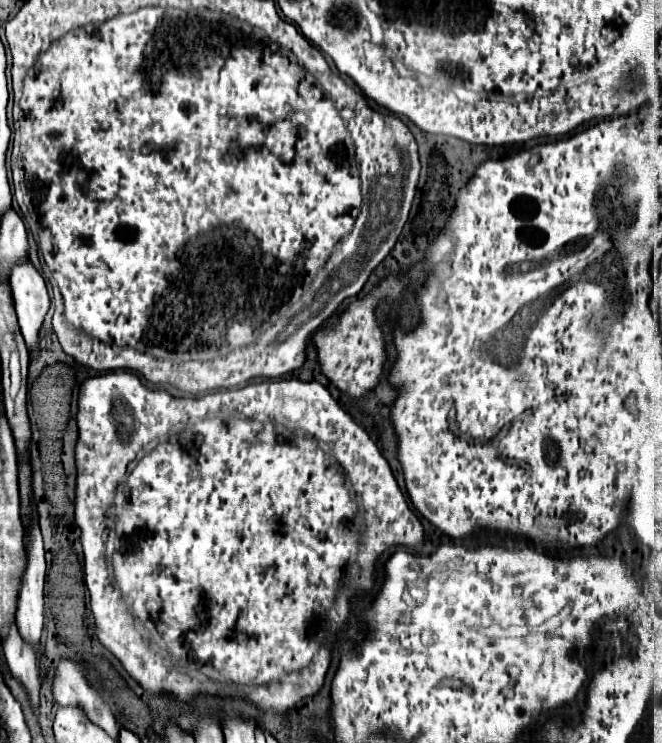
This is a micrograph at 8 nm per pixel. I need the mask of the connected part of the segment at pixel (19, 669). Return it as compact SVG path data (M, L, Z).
M11 625L11 631L7 639L3 641L3 651L5 651L5 659L7 659L11 675L25 687L27 697L33 709L37 711L39 709L39 689L41 689L37 657L33 649L29 649L25 641L21 641L21 635L17 633L15 625Z

